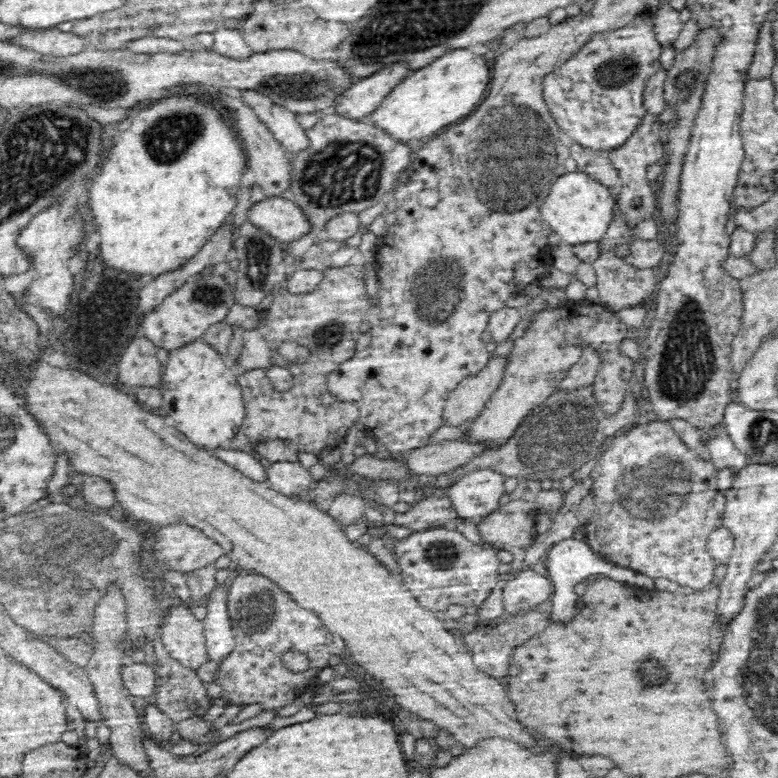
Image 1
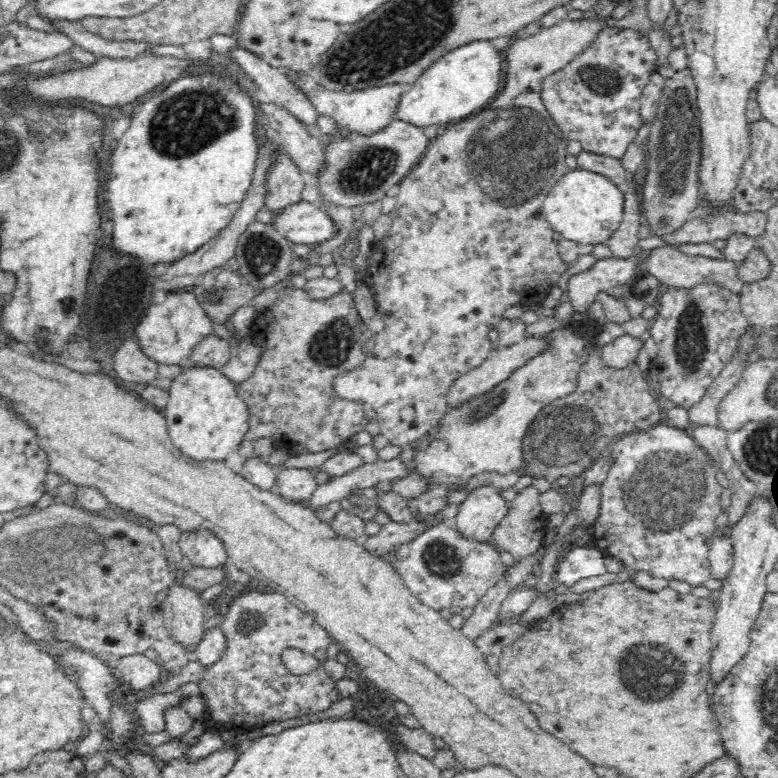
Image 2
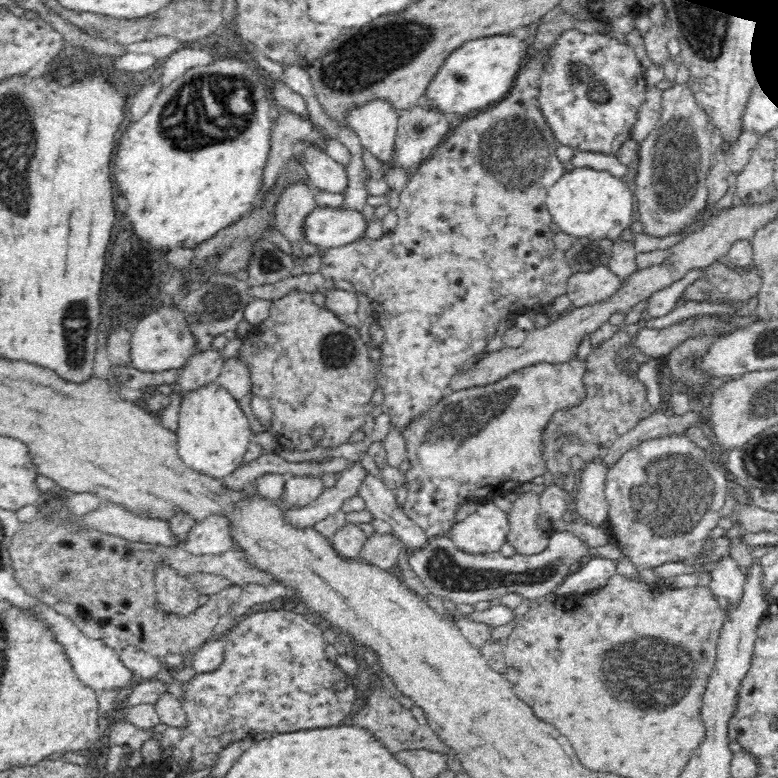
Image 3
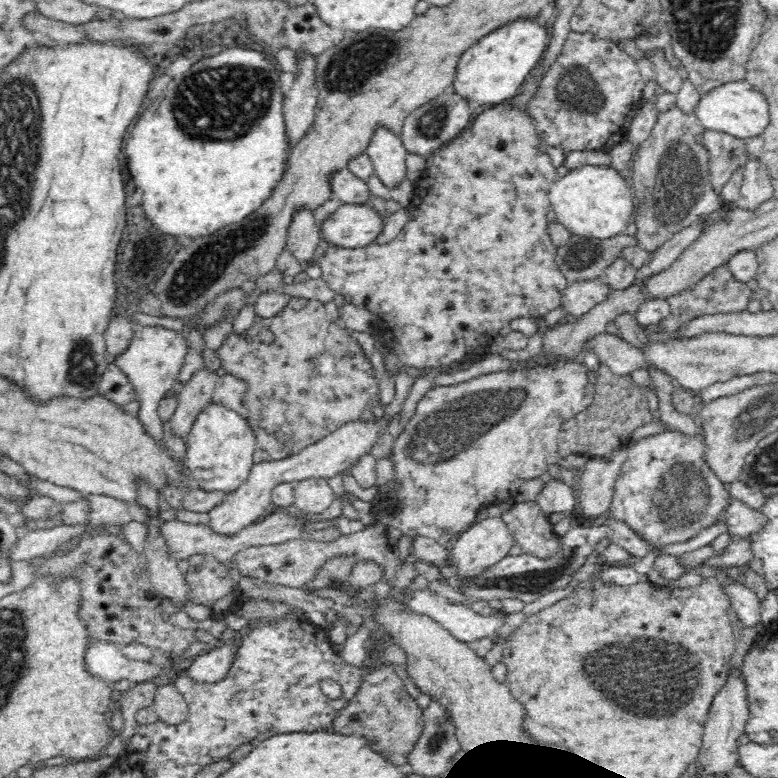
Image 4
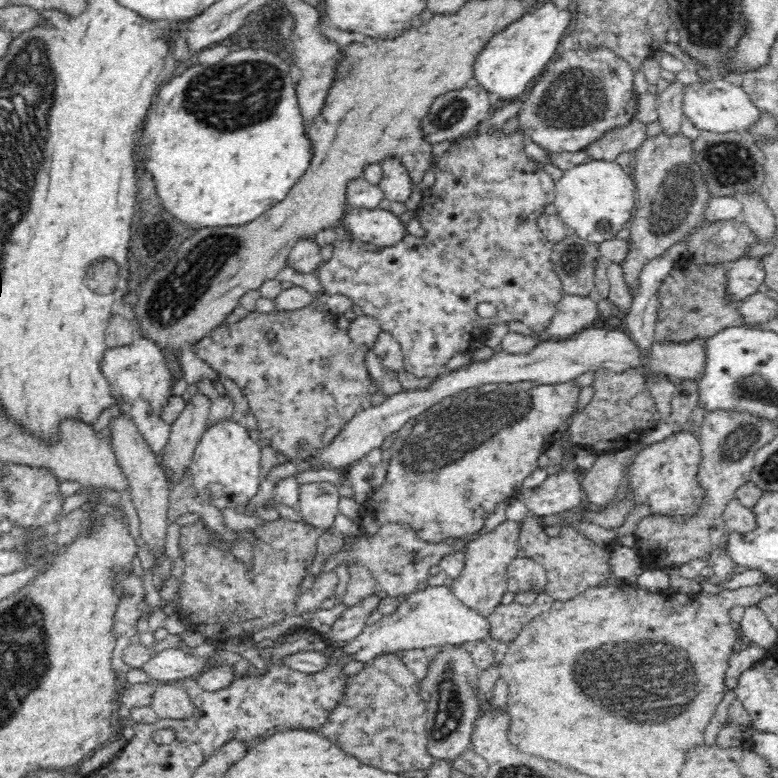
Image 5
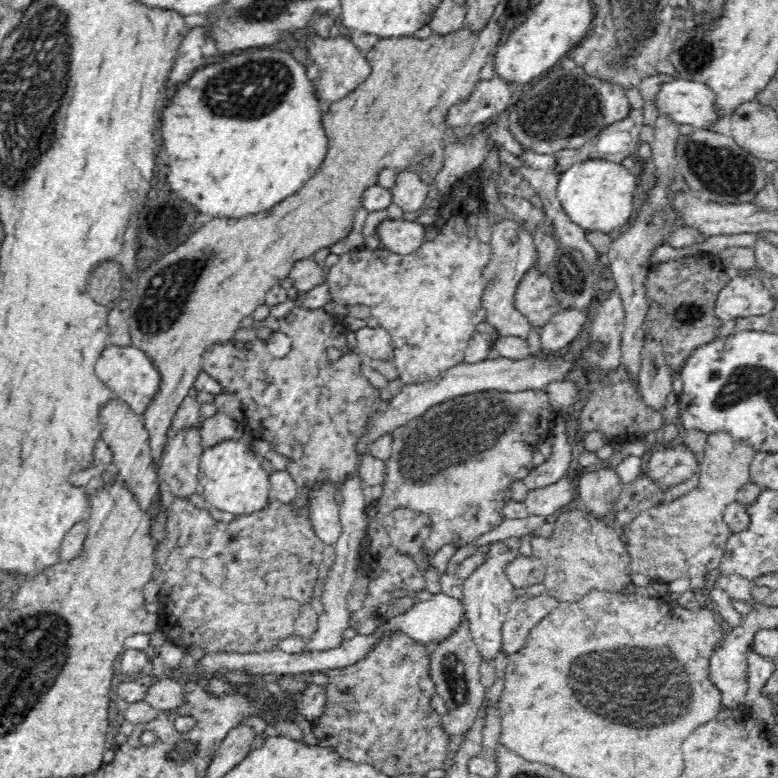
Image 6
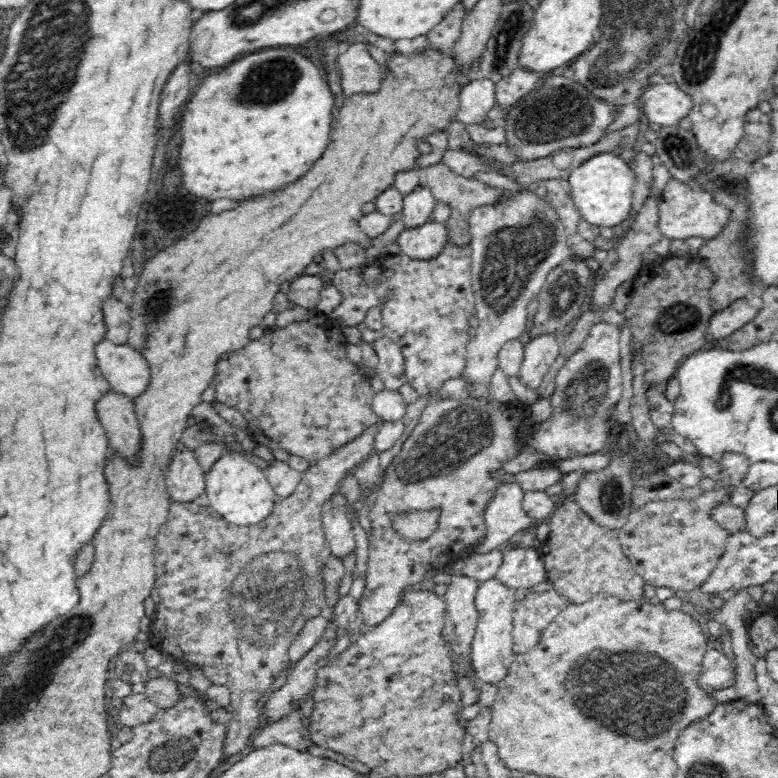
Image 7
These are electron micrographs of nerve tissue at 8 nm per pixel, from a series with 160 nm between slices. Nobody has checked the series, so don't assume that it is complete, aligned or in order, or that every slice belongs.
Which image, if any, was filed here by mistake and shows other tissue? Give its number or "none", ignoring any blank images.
none

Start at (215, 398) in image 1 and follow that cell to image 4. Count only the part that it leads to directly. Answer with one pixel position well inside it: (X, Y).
(220, 449)

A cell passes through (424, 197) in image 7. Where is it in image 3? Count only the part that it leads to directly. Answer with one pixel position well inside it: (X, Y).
(375, 122)

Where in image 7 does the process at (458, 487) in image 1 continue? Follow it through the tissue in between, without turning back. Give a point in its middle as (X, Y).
(491, 650)

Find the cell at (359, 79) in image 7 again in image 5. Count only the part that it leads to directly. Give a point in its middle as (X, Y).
(311, 52)

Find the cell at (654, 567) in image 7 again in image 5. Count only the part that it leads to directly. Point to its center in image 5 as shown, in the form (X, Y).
(729, 438)

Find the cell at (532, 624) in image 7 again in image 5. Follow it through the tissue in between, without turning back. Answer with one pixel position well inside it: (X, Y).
(507, 620)

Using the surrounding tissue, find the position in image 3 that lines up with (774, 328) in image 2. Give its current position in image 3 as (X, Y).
(774, 328)

